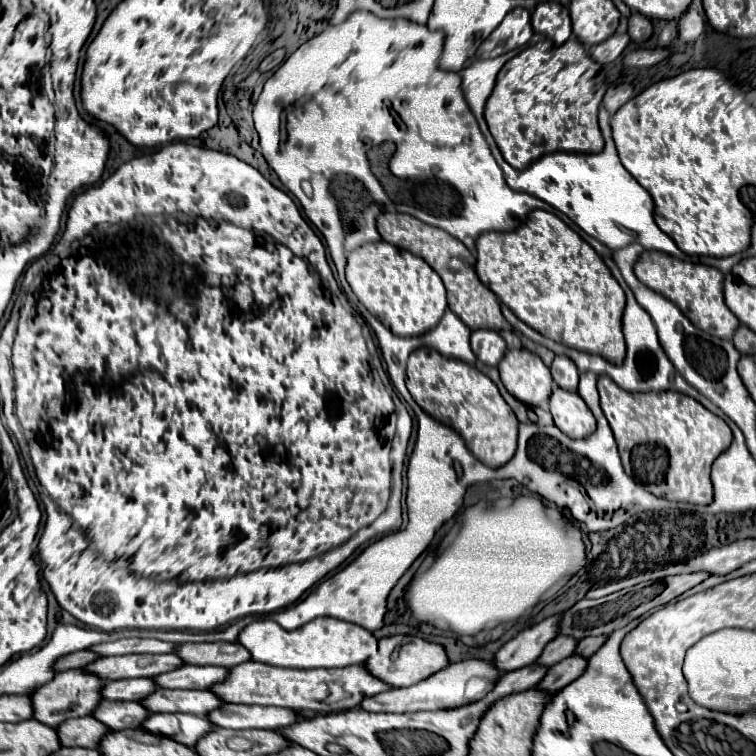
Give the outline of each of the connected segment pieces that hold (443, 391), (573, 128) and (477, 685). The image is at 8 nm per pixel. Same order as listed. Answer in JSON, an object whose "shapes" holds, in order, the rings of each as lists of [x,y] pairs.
{"shapes":[[[[415,349],[407,361],[407,389],[415,403],[435,421],[455,429],[467,449],[489,467],[503,467],[517,449],[517,417],[495,383],[459,359],[443,357],[435,349]]],[[[571,37],[567,43],[563,43],[563,45],[559,45],[559,47],[551,47],[551,41],[547,41],[547,39],[545,39],[545,41],[539,41],[537,45],[531,45],[531,47],[523,49],[519,55],[515,55],[513,59],[509,59],[509,61],[503,65],[503,69],[501,69],[499,75],[497,75],[497,83],[495,83],[495,87],[493,87],[493,93],[491,93],[491,97],[487,99],[485,121],[487,121],[487,125],[489,125],[489,131],[491,131],[491,135],[493,135],[495,143],[497,143],[497,147],[499,147],[501,153],[503,153],[503,159],[505,159],[513,169],[525,169],[525,167],[529,167],[529,163],[533,163],[535,159],[539,159],[539,157],[543,157],[543,155],[547,155],[547,153],[553,153],[553,151],[599,153],[599,151],[603,149],[603,137],[601,137],[601,129],[599,129],[599,125],[597,125],[597,109],[599,109],[599,105],[601,105],[601,99],[603,99],[605,91],[603,91],[603,89],[595,89],[595,81],[593,81],[599,69],[601,69],[599,63],[595,63],[595,61],[587,55],[587,49],[585,49],[575,37]]],[[[469,659],[469,661],[453,663],[451,667],[445,667],[443,671],[437,671],[435,675],[429,675],[427,679],[411,687],[389,689],[373,697],[365,697],[361,701],[361,709],[373,711],[373,713],[413,713],[413,711],[437,711],[437,709],[447,709],[447,707],[461,707],[461,705],[481,699],[487,691],[491,691],[499,675],[501,673],[495,671],[495,667],[491,667],[489,661]]]]}

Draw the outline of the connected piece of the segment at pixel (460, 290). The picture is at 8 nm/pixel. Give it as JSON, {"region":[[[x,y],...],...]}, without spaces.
{"region":[[[383,211],[377,217],[377,231],[379,231],[383,241],[387,241],[387,243],[391,243],[391,245],[395,245],[399,249],[415,253],[417,257],[425,259],[437,271],[437,275],[441,277],[441,281],[445,283],[445,289],[447,289],[447,305],[449,305],[449,309],[471,331],[475,331],[475,329],[493,329],[493,331],[511,329],[511,325],[501,315],[499,301],[497,301],[495,293],[491,289],[487,289],[479,281],[479,277],[475,273],[475,257],[467,251],[467,247],[461,241],[457,241],[455,237],[445,233],[443,229],[431,227],[431,225],[411,217],[411,215],[389,213],[389,211]]]}

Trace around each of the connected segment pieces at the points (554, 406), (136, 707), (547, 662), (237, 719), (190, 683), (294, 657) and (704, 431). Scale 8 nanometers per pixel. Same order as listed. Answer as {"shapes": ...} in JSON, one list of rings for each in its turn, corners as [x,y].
{"shapes":[[[[555,387],[549,405],[555,425],[571,439],[583,439],[595,431],[595,417],[577,393]]],[[[101,701],[93,711],[93,717],[111,731],[141,727],[147,715],[149,711],[137,701]]],[[[557,635],[553,641],[549,641],[547,645],[545,645],[545,649],[543,649],[543,653],[539,655],[539,659],[535,661],[537,665],[541,665],[541,667],[551,667],[551,665],[555,665],[555,663],[559,663],[559,661],[563,661],[565,657],[569,657],[571,655],[571,651],[575,649],[575,639],[567,639],[567,637],[563,637],[563,635]]],[[[229,705],[217,707],[207,715],[213,727],[225,729],[264,729],[277,730],[299,721],[295,711],[277,709],[277,707],[247,707],[247,705]]],[[[181,665],[175,671],[161,673],[153,677],[157,687],[169,689],[209,689],[213,683],[227,679],[225,667],[197,667],[197,665]]],[[[271,619],[253,621],[239,633],[237,641],[251,653],[253,661],[277,665],[277,667],[289,667],[287,663],[293,663],[297,669],[317,669],[317,667],[347,667],[347,665],[359,665],[369,655],[377,651],[377,639],[371,631],[339,621],[339,619],[313,619],[311,623],[295,629],[285,631]]],[[[599,377],[597,389],[601,395],[601,409],[613,429],[619,445],[619,455],[627,473],[631,473],[631,449],[643,443],[667,445],[667,499],[695,505],[709,505],[713,501],[713,487],[709,479],[713,459],[731,445],[729,425],[707,411],[699,401],[673,391],[659,393],[629,393],[617,387],[609,377]]]]}

